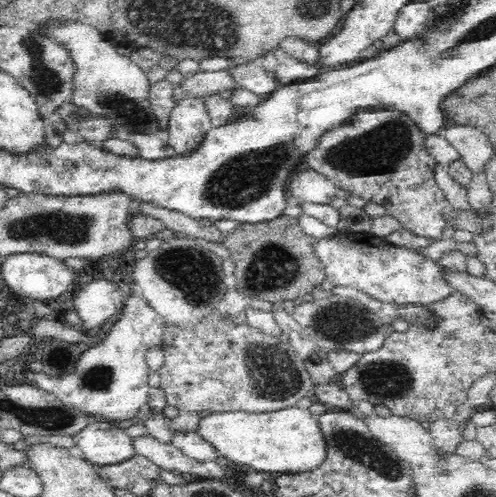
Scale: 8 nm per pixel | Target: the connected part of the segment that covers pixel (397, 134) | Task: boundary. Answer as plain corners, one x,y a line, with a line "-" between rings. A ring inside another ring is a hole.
386,106
355,111
344,123
324,131
315,146
303,157
302,161
308,164
309,169
334,182
338,189
344,189
351,195
362,197
370,203
384,205
386,213
398,219
402,228
414,235
435,240
443,235
444,228
451,221
450,214
453,212
453,207
446,198
444,190
440,188
438,180
434,178
439,164
428,152
427,134
406,112

